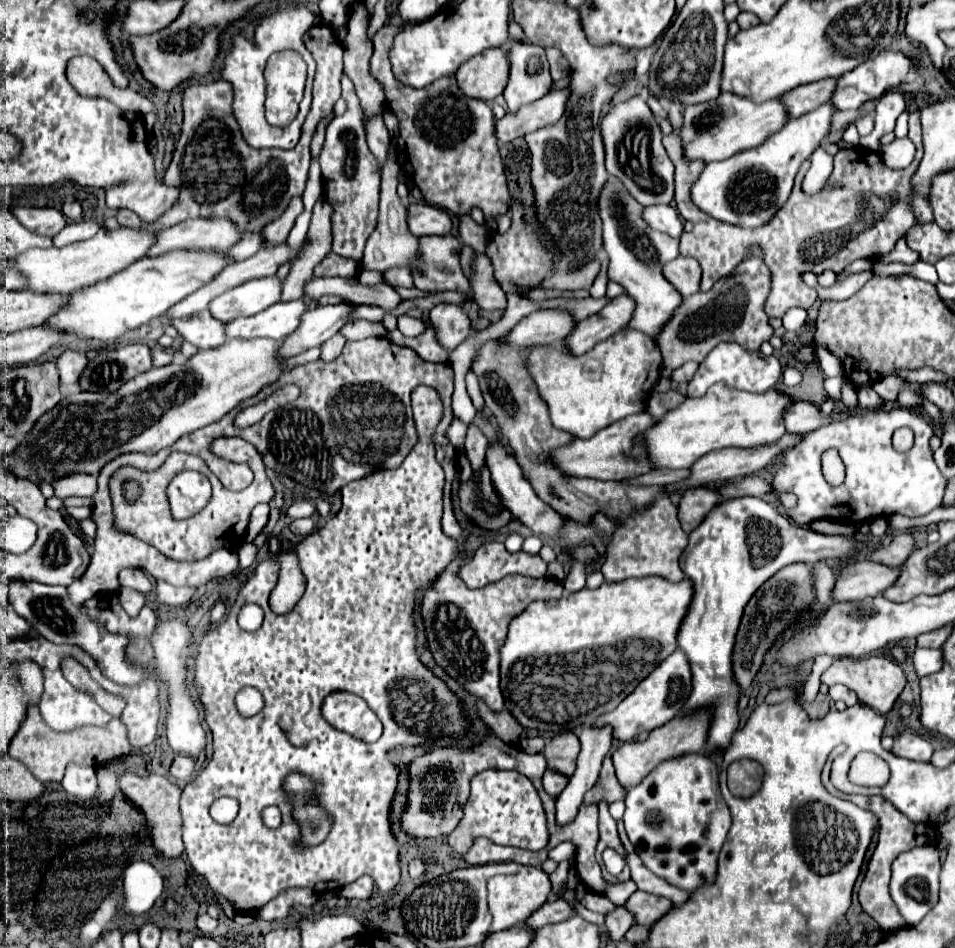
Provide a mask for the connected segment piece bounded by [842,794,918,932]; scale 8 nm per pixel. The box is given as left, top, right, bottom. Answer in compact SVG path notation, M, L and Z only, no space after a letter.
M842 794L842 798L854 802L856 806L872 812L878 816L878 844L874 848L874 854L868 862L868 868L866 868L866 874L864 874L864 880L862 880L862 886L860 886L860 904L864 908L866 914L870 914L878 926L884 930L884 932L890 932L890 930L896 930L900 926L904 926L902 922L902 916L898 914L898 908L892 904L892 898L888 894L888 876L890 876L890 864L892 860L906 852L906 848L910 844L914 844L914 838L918 832L918 826L908 820L902 812L898 812L888 800L884 800L882 796L848 796L848 794Z

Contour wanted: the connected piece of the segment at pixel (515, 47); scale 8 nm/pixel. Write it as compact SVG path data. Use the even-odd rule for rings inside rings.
M514 42L510 48L510 80L504 90L508 112L518 112L520 106L532 104L550 92L552 78L544 48L534 44ZM536 56L540 60L540 70L528 74L528 60Z

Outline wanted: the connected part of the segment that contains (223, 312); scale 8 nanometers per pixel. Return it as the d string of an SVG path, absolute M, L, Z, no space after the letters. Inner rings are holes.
M278 276L256 278L224 292L210 302L210 314L222 322L232 322L240 316L254 316L282 298L282 280Z

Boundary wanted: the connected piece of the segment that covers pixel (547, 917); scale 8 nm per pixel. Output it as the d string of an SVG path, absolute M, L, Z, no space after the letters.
M552 900L552 902L546 902L542 908L538 908L526 920L526 924L536 930L536 928L542 928L546 924L556 924L556 922L568 920L574 914L578 914L578 912L576 912L576 908L568 900Z

